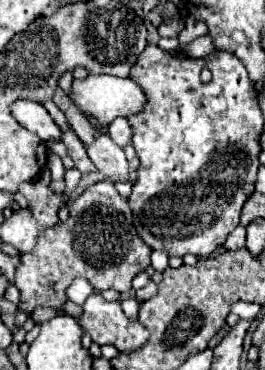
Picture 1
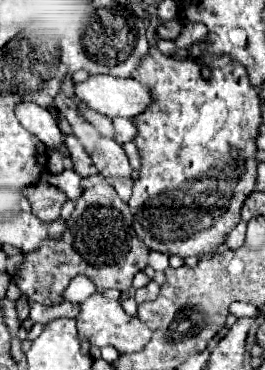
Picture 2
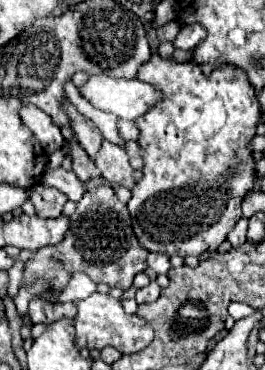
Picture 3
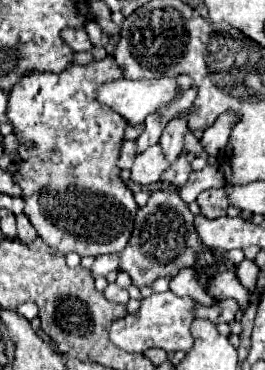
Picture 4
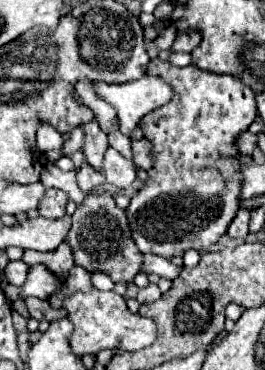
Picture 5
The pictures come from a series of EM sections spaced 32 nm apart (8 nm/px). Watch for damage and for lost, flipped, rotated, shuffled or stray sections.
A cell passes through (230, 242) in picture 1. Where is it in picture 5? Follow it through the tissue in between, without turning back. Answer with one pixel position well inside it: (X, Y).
(238, 228)

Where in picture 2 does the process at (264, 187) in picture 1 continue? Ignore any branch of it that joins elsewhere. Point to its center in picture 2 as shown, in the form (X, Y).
(263, 179)

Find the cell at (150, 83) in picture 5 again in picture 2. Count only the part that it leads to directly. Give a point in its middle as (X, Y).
(122, 98)

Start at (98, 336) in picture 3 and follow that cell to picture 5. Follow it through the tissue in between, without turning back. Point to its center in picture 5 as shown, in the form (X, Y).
(101, 321)

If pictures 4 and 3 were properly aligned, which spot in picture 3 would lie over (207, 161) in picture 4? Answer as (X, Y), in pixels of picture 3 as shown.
(57, 161)

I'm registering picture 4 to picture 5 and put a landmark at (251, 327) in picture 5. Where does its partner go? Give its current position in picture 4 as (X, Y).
(13, 327)

